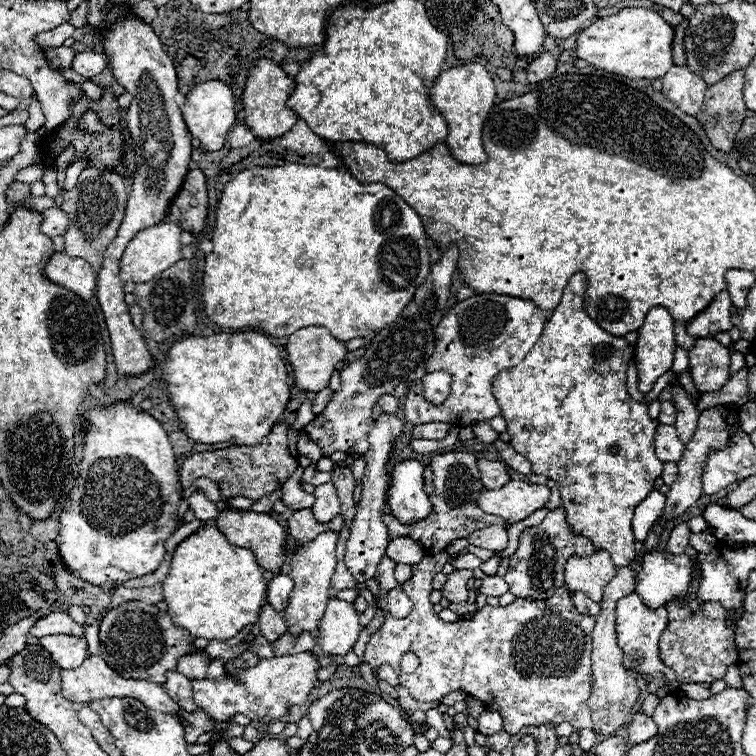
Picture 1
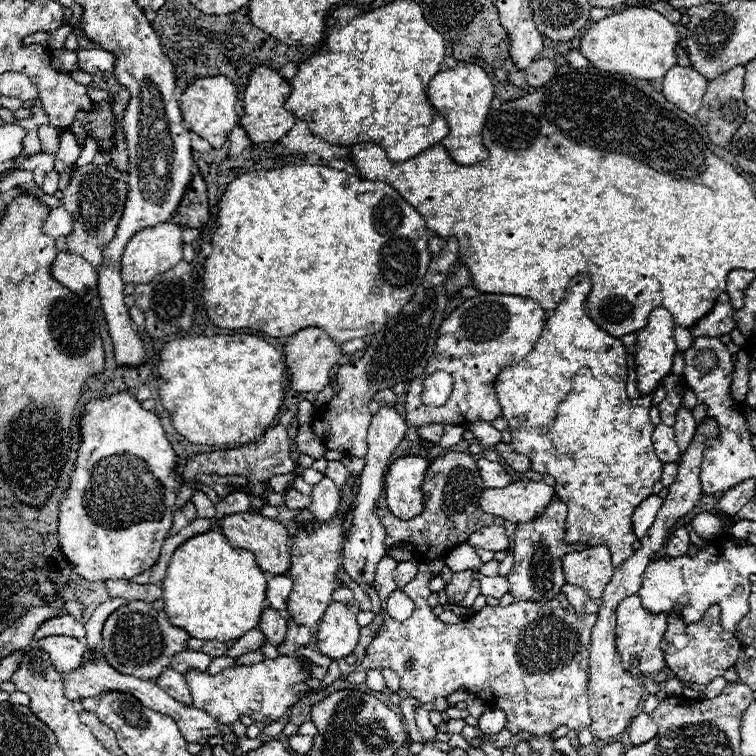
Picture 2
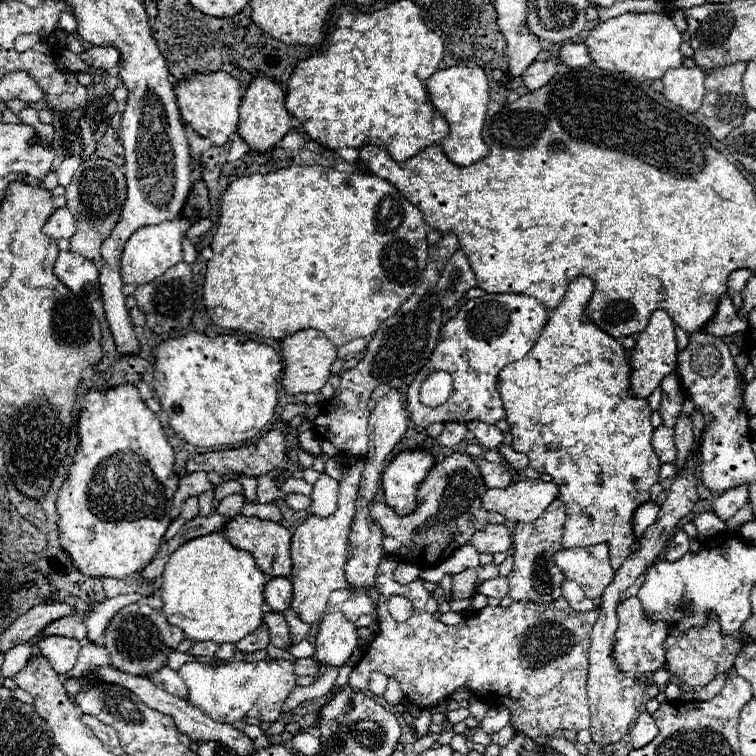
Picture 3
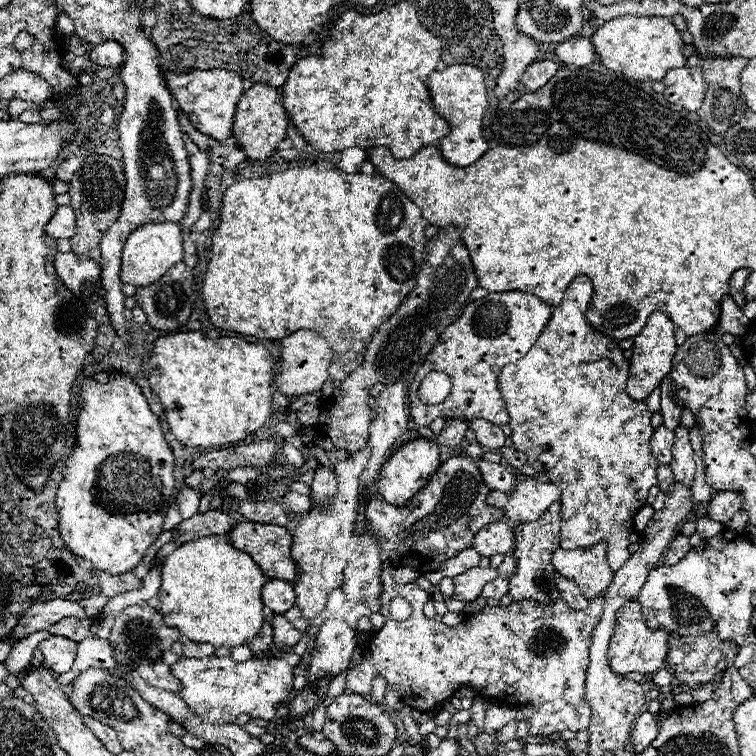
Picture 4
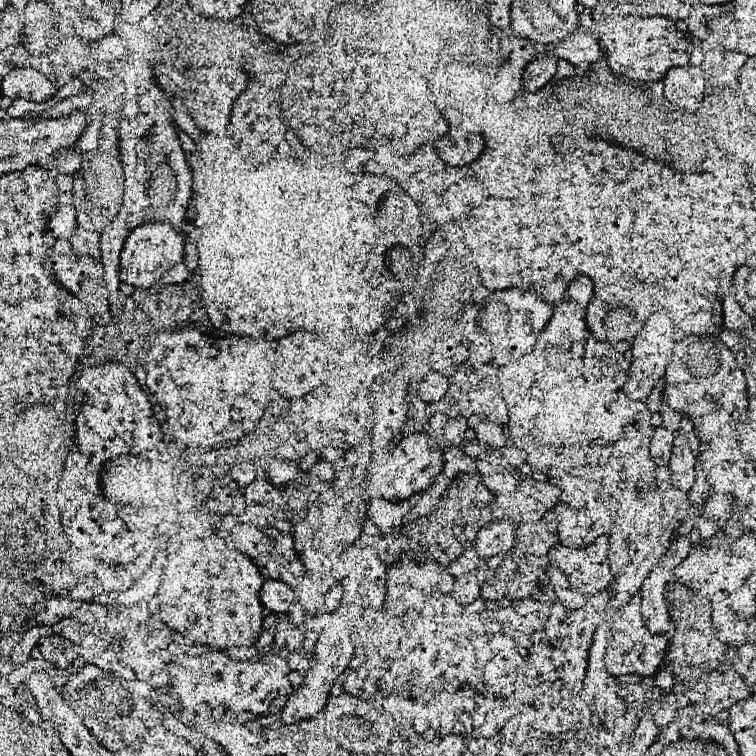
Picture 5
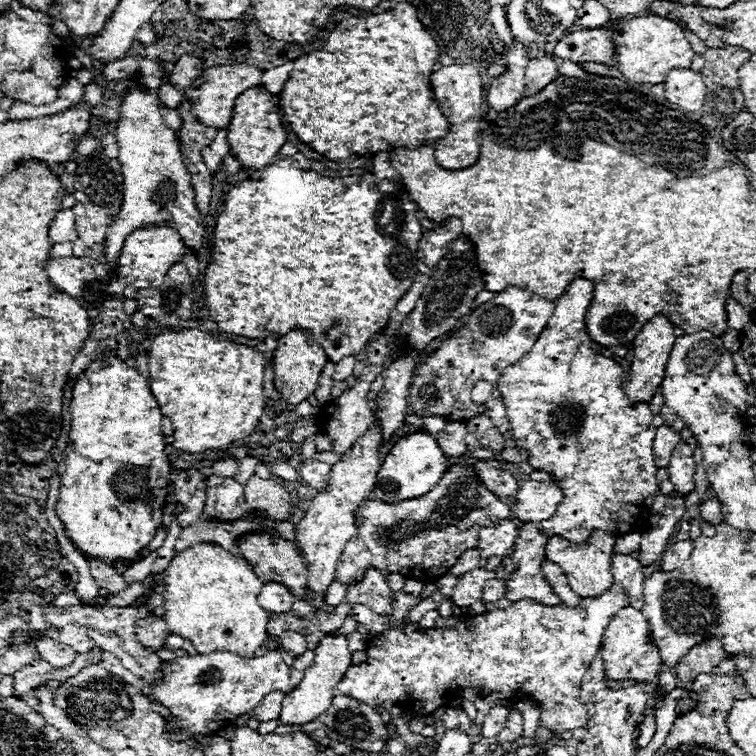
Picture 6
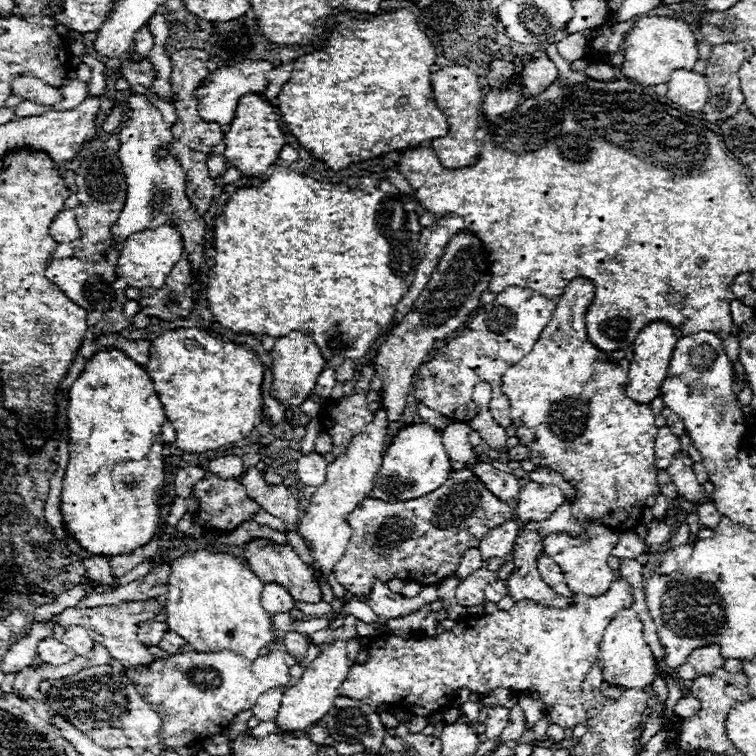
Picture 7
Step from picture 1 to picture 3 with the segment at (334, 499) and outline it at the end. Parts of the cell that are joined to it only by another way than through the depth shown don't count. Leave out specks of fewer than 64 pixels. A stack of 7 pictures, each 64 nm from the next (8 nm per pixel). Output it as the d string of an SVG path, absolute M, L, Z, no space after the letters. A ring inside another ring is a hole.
M322 472L320 478L312 486L310 498L312 498L312 504L310 504L312 514L324 516L324 518L334 514L336 498L338 498L338 482Z

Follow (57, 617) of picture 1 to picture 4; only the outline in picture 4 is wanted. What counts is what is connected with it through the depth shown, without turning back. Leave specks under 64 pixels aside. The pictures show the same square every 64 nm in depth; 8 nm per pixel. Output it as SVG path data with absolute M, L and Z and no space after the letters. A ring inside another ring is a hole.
M64 618L58 624L54 624L48 632L50 632L50 636L66 636L74 642L82 642L88 636L84 622L76 620L76 618Z

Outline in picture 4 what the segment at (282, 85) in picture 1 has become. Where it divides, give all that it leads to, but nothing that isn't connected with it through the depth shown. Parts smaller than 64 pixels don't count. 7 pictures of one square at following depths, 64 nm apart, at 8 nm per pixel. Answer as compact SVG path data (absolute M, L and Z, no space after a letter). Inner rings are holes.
M256 82L250 90L246 90L240 96L236 104L234 120L232 120L232 136L236 138L238 146L246 152L248 158L254 158L254 160L268 158L270 152L286 138L286 128L288 128L288 118L286 118L278 88Z

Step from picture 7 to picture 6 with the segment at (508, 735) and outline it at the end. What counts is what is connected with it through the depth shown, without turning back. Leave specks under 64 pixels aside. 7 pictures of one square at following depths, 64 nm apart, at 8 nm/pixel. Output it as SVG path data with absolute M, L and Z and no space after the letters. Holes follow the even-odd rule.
M510 710L506 728L502 728L502 732L496 736L496 742L498 744L504 744L504 742L518 740L520 736L522 736L522 716L520 716L518 710Z

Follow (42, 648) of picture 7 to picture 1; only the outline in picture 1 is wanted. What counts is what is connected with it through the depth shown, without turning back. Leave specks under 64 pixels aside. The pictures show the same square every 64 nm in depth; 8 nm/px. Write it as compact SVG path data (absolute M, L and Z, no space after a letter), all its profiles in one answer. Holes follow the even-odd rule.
M44 636L40 638L40 646L50 652L52 660L58 664L60 670L72 670L78 668L90 654L86 650L86 640L76 636Z

